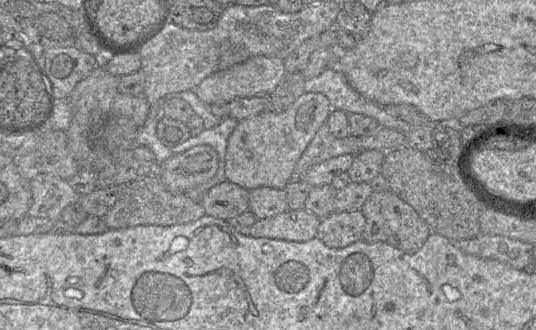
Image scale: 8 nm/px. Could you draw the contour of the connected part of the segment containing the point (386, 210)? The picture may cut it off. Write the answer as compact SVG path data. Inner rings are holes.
M392 191L372 192L361 208L366 218L362 240L366 242L386 242L406 254L414 254L432 233L429 226L412 206L400 199Z

